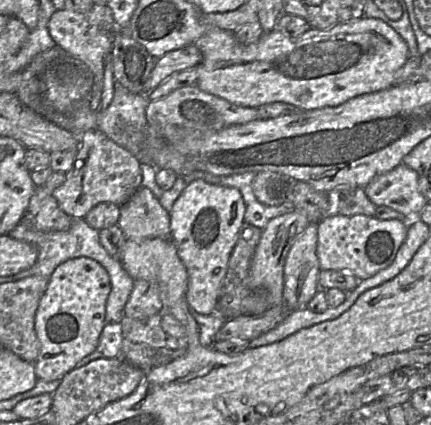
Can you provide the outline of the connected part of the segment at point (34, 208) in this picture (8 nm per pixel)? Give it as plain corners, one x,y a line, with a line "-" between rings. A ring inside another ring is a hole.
36,187
25,210
21,224
33,227
41,232
66,231
71,226
71,219
59,206
57,200

